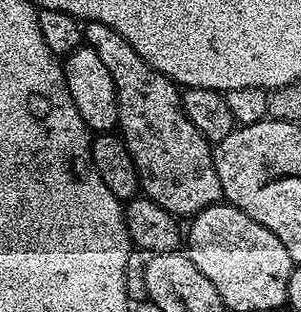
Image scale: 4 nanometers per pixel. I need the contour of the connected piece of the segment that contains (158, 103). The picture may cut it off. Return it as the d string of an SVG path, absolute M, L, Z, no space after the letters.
M101 22L88 23L83 28L83 38L86 47L97 50L113 77L119 107L117 132L135 163L142 195L176 218L196 216L201 210L220 203L223 191L211 157L212 141L206 140L201 130L189 122L183 109L180 85L153 70L117 30Z

